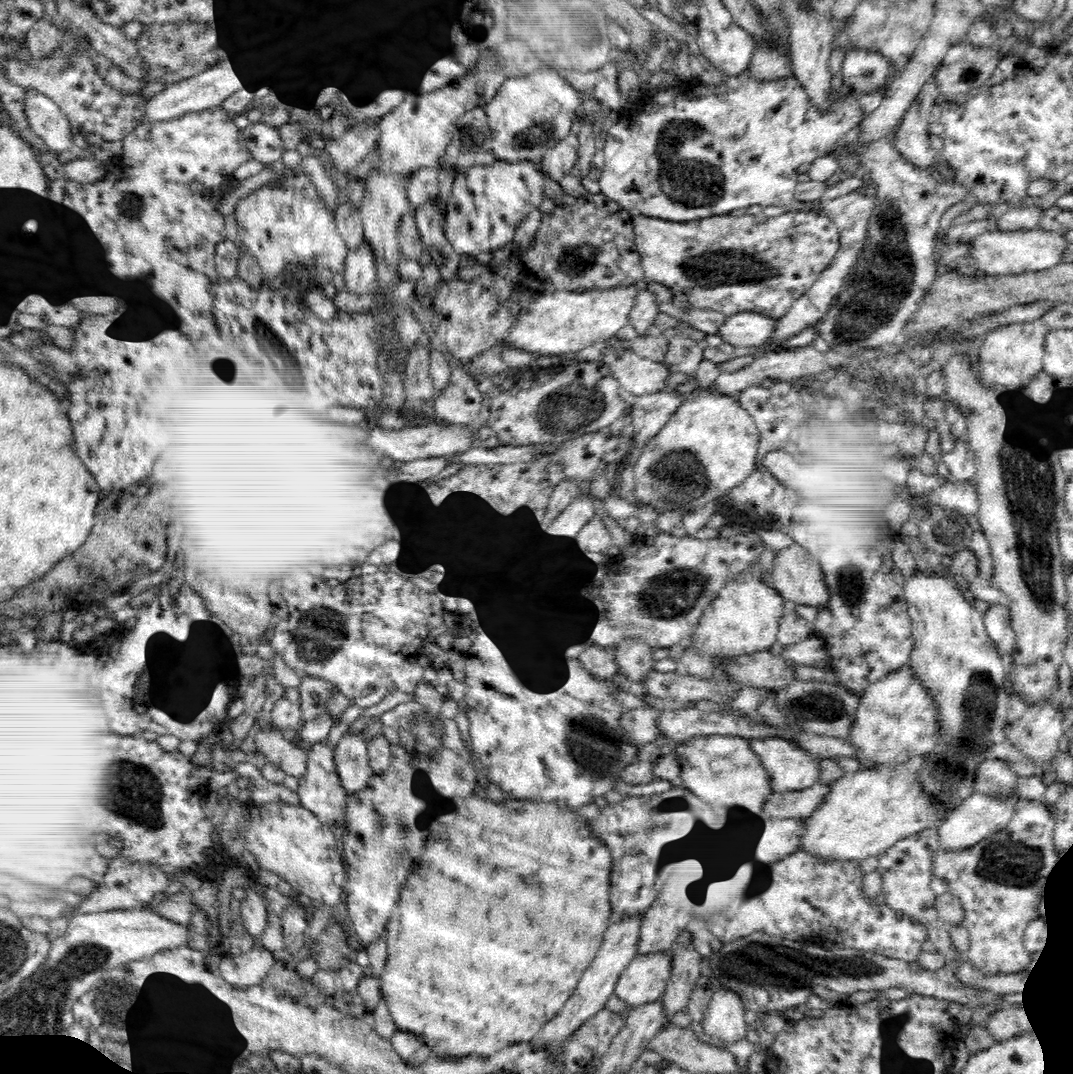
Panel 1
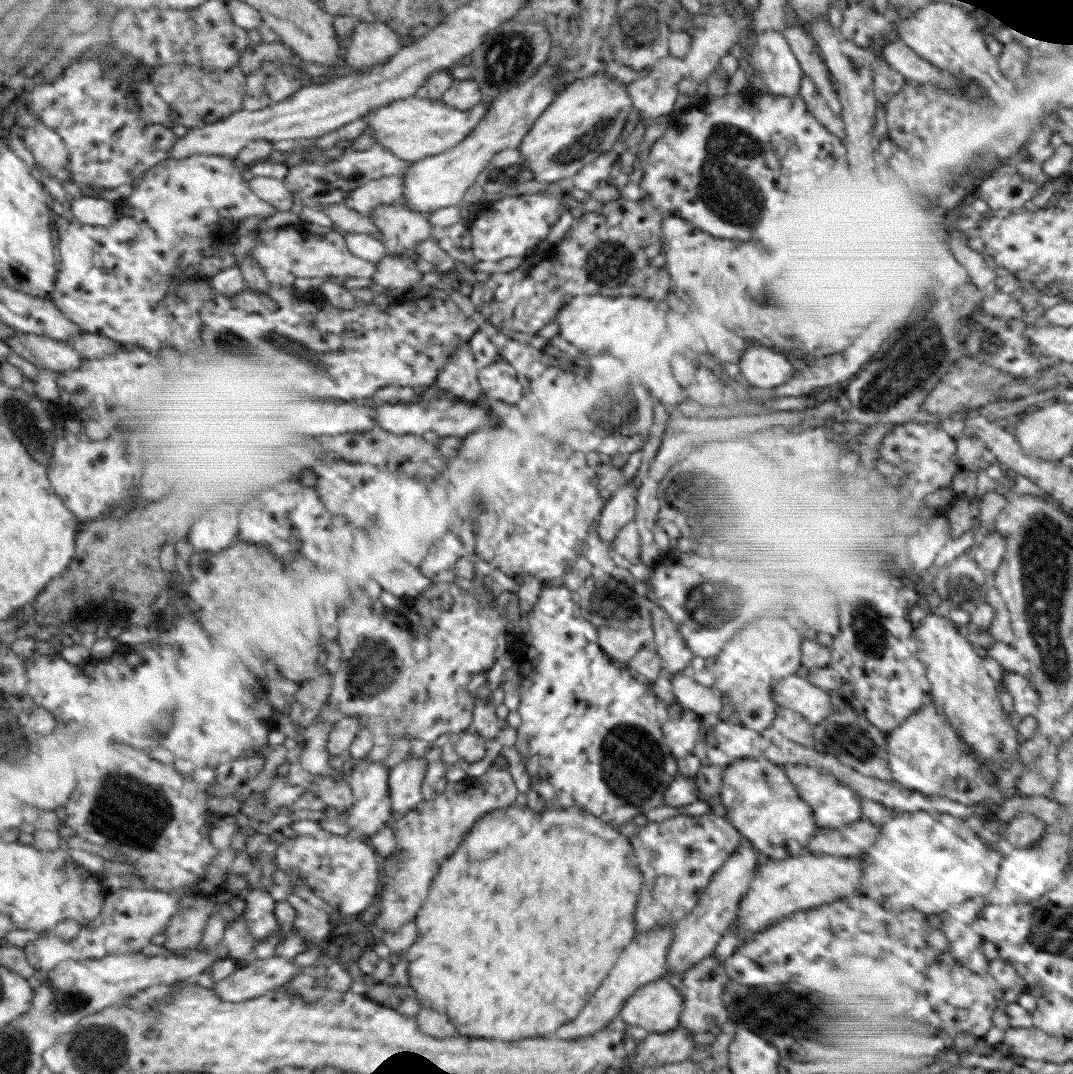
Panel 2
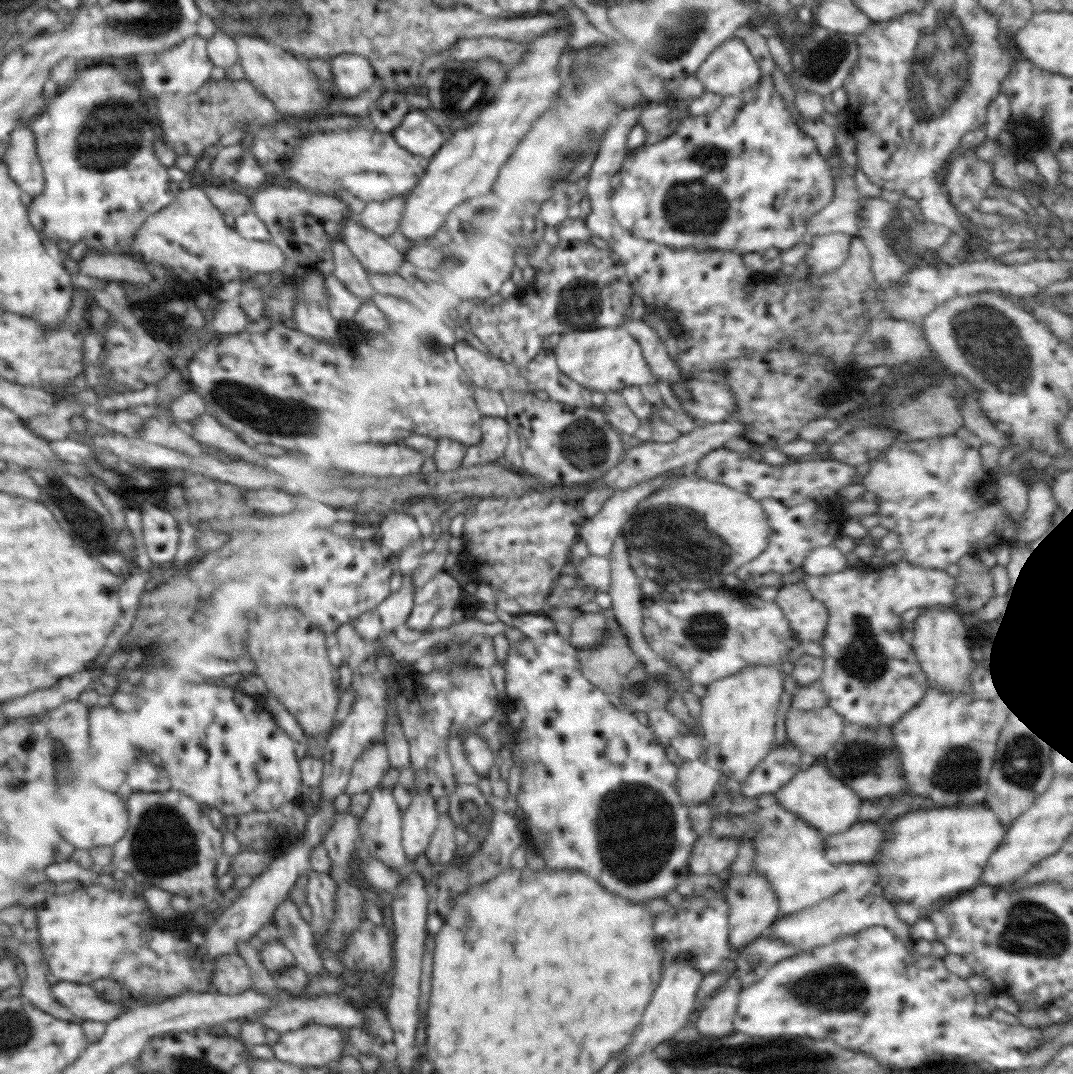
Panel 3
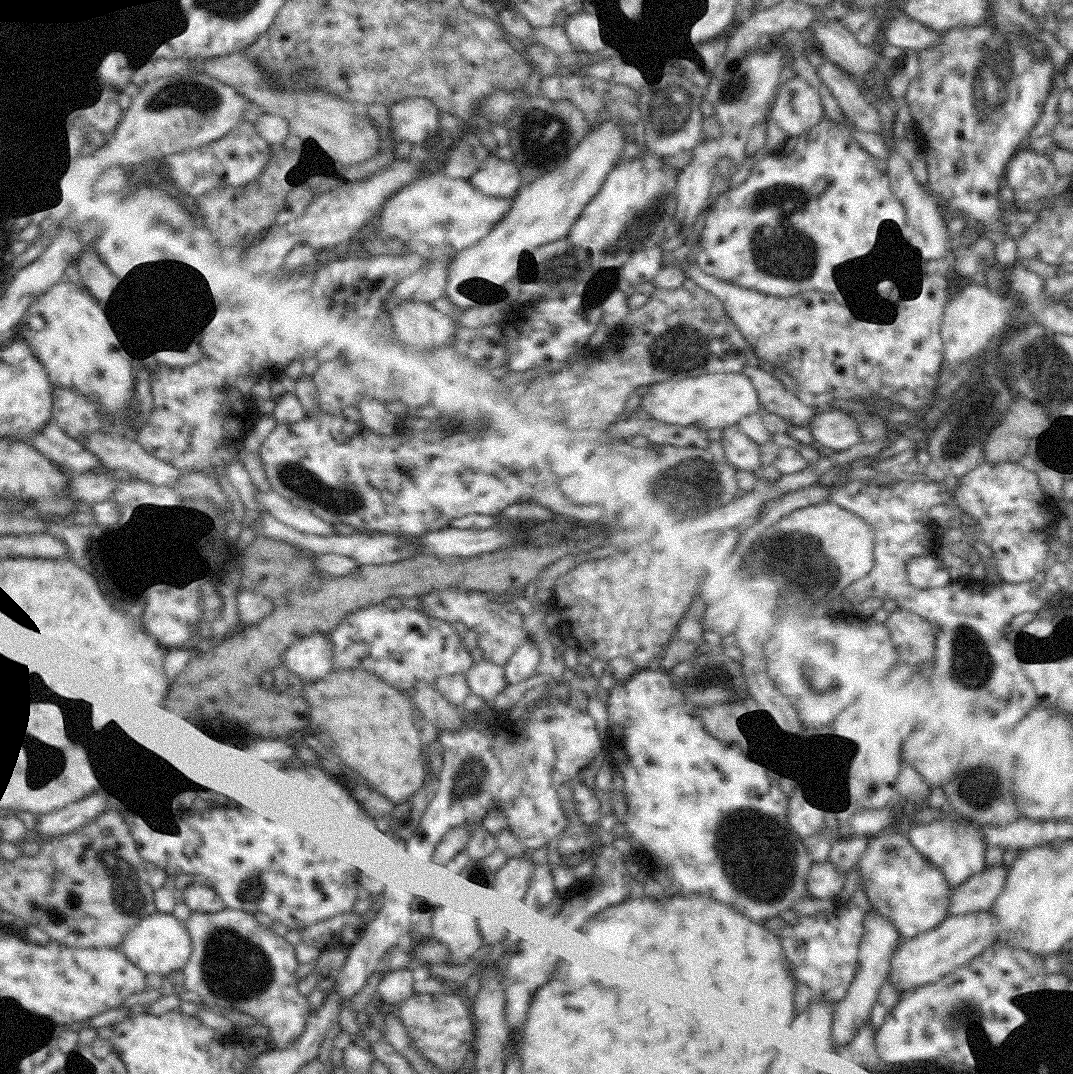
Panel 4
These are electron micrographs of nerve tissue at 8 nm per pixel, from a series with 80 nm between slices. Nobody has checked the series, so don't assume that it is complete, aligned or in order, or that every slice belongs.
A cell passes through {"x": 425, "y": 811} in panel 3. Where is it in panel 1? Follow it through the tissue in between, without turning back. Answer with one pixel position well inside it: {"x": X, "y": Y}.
{"x": 353, "y": 769}

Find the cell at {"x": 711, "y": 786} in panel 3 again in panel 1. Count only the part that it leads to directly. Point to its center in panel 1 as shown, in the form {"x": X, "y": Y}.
{"x": 639, "y": 728}

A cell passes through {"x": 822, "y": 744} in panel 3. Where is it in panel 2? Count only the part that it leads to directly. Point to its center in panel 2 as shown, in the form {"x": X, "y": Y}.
{"x": 800, "y": 695}

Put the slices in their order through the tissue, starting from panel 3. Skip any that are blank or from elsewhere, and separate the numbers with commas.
3, 4, 2, 1

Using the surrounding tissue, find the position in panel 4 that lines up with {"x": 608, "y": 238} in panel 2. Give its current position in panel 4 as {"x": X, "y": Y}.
{"x": 675, "y": 326}

